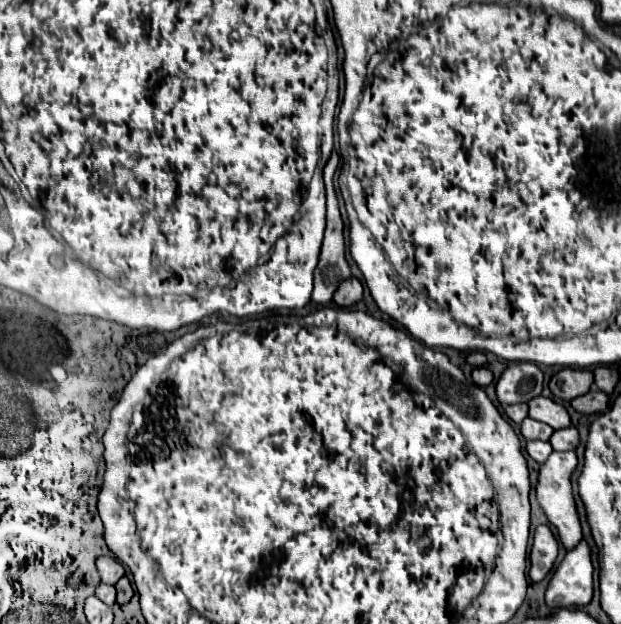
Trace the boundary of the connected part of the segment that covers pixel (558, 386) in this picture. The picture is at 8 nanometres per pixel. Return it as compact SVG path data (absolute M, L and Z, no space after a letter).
M562 369L550 379L548 387L554 397L572 401L574 397L588 393L592 383L594 383L592 371L588 371L588 369Z

